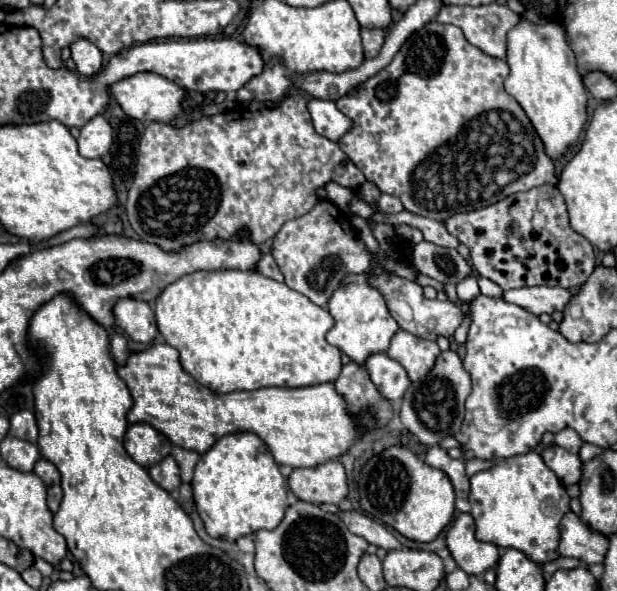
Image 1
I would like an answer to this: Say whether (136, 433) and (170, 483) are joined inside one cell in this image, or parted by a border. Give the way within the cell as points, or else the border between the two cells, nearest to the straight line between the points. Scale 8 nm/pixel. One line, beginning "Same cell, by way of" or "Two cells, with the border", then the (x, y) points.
Two cells, with the border (148, 469), (152, 465), (155, 465), (157, 464), (157, 462), (163, 460), (163, 458), (166, 458), (170, 455)

